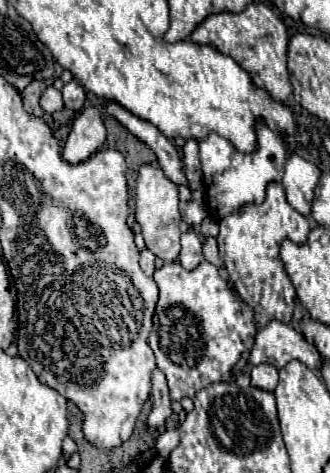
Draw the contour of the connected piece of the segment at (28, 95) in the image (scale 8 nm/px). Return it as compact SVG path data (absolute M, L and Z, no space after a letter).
M31 81L23 91L21 91L21 97L23 97L23 105L25 105L25 111L35 115L35 117L41 117L43 115L43 109L39 105L39 97L43 93L47 85L43 81Z

